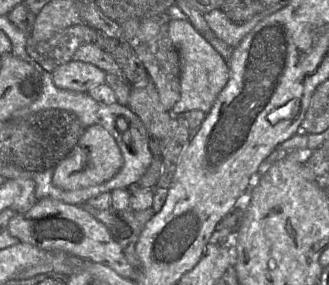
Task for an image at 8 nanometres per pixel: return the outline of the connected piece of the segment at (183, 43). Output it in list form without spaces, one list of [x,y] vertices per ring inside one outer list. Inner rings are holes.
[[[171,19],[168,25],[168,35],[179,54],[181,86],[180,99],[173,106],[171,114],[180,116],[191,110],[200,110],[207,114],[227,84],[229,79],[228,62],[194,28],[189,20]]]

